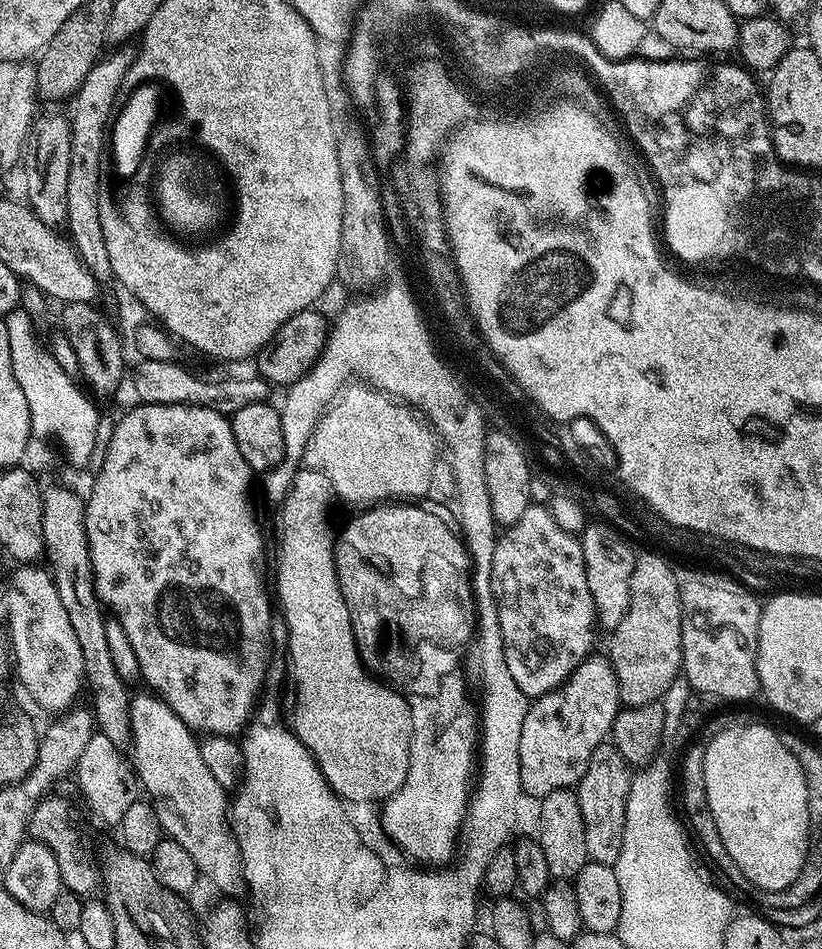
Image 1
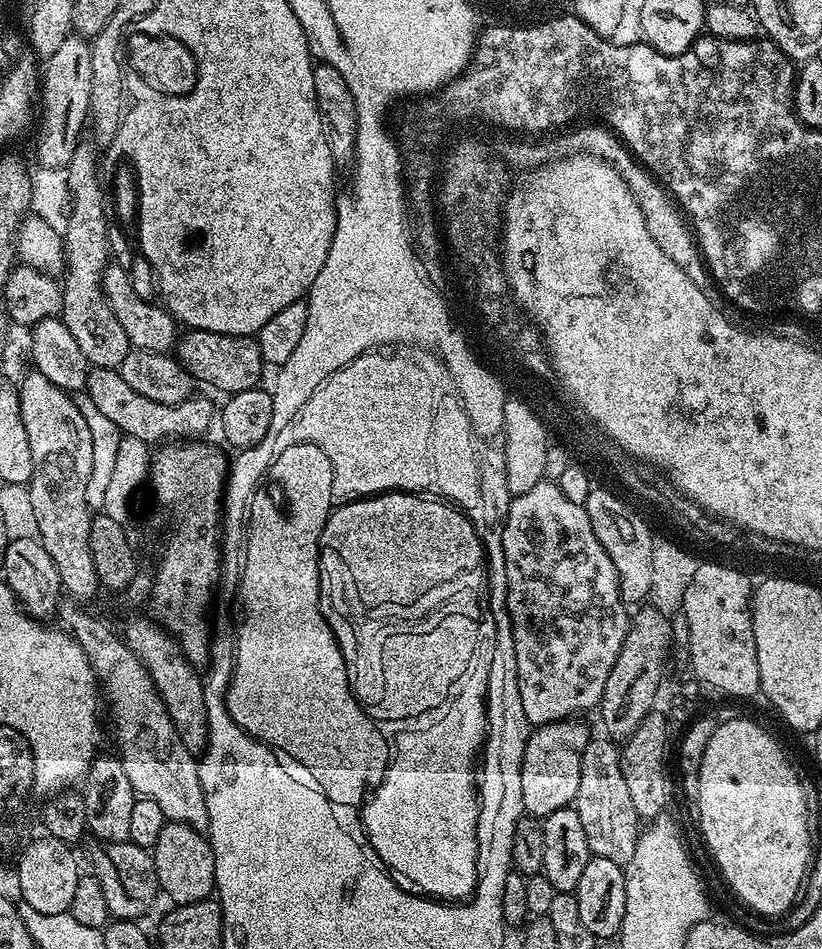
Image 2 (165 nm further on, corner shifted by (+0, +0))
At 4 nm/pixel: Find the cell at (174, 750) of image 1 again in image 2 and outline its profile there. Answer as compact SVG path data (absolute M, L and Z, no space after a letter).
M66 598L61 601L57 608L57 619L59 623L71 632L91 668L95 670L97 681L102 687L106 700L112 703L112 712L116 718L116 740L118 742L118 755L123 764L126 778L137 792L139 797L152 800L161 807L165 819L170 822L182 821L191 828L205 831L208 826L208 815L206 814L205 795L202 794L201 779L198 778L198 760L195 753L190 752L178 737L178 732L166 711L165 703L157 694L157 688L145 670L143 662L137 658L128 645L123 641L121 635L116 633L102 620L88 614L77 601Z

